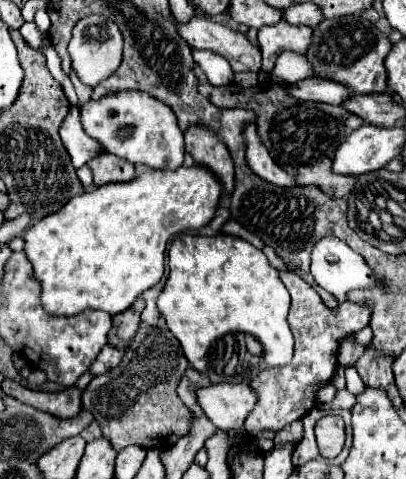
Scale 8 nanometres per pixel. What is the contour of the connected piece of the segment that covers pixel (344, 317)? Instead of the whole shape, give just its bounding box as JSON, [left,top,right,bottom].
[244,271,370,437]

